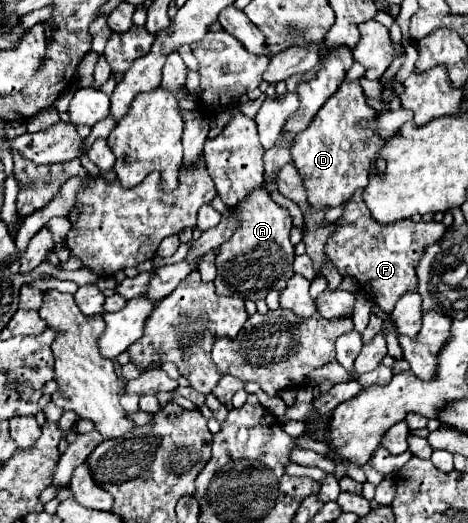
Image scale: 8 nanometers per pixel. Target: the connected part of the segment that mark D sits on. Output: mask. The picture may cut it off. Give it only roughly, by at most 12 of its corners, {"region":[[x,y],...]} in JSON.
{"region":[[353,64],[293,140],[293,164],[315,210],[369,182],[383,140],[355,128],[365,104]]}

